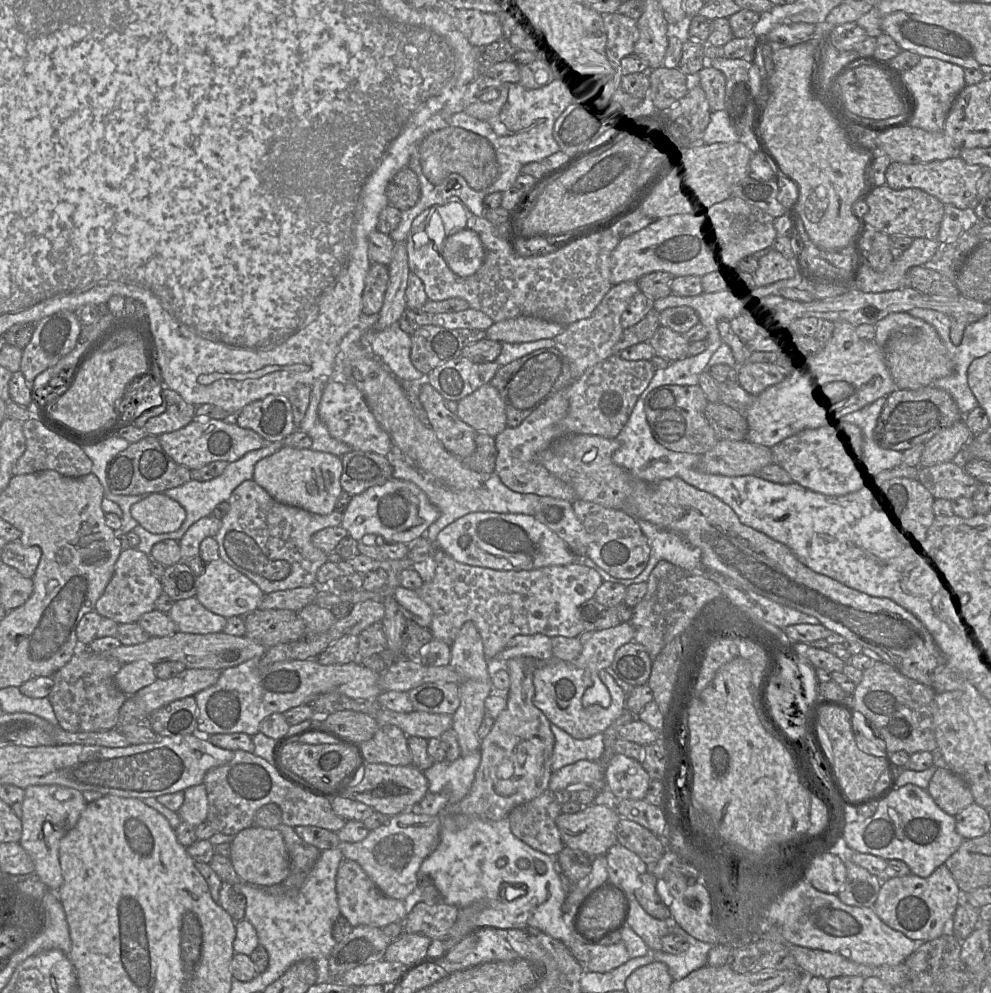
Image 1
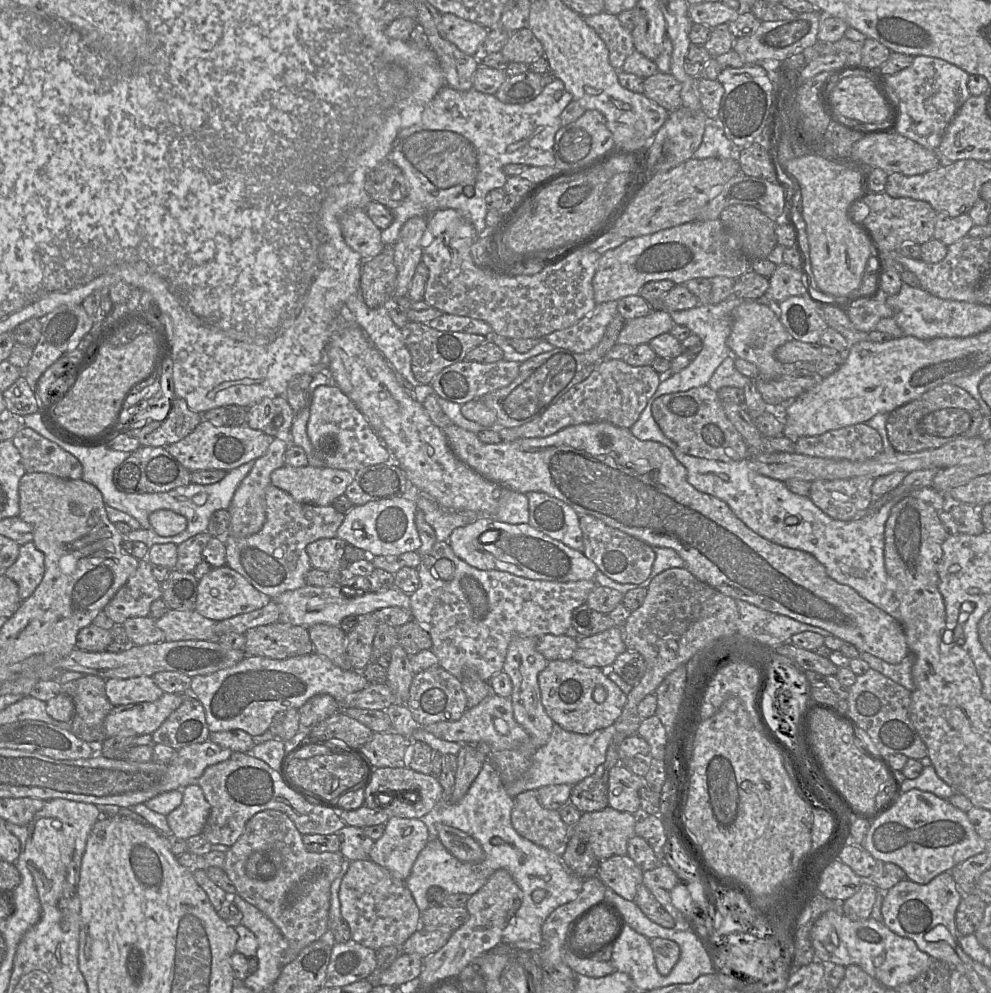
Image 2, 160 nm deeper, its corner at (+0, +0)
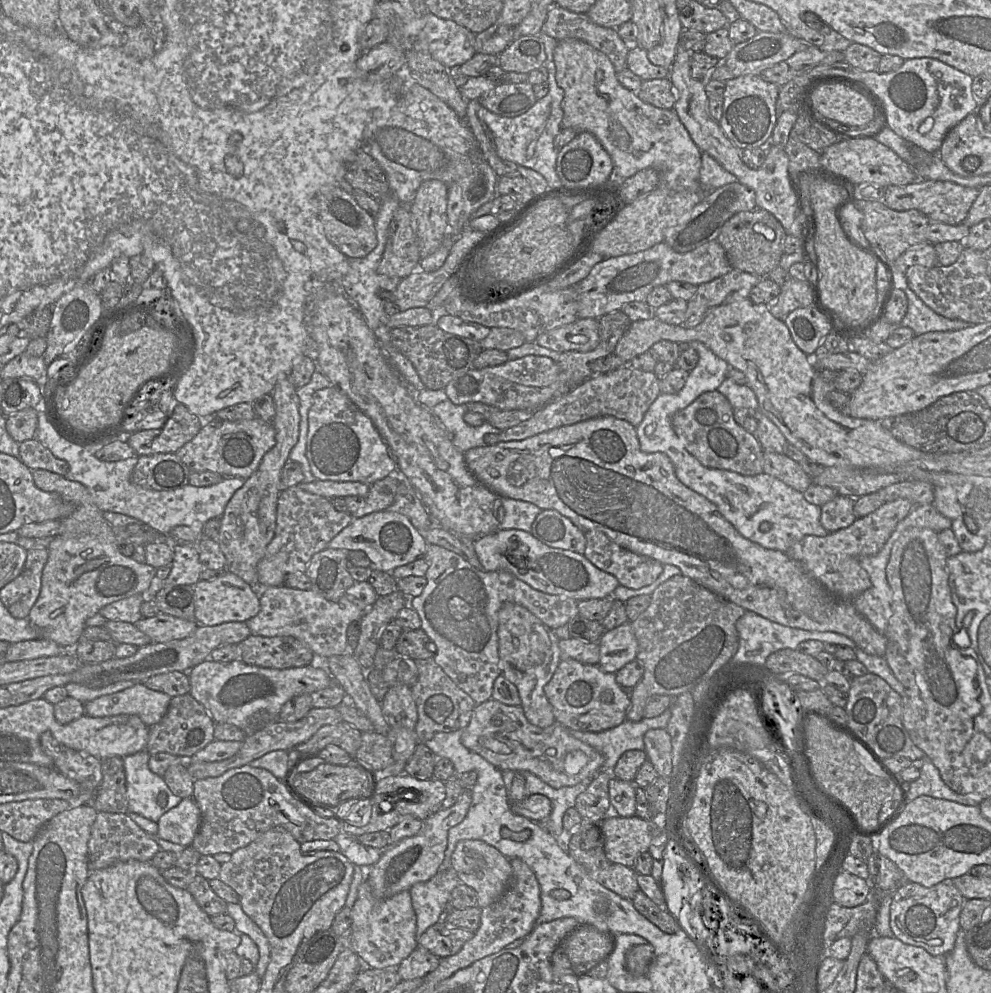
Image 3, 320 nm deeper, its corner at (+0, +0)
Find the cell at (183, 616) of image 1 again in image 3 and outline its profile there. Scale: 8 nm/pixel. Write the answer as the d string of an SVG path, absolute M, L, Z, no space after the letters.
M158 613L151 618L141 618L135 627L146 634L151 643L165 643L182 640L195 632L196 621L188 621L168 614Z

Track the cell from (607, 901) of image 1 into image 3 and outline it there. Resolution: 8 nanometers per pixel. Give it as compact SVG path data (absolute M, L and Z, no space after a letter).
M579 925L560 945L576 976L587 974L604 960L611 948L610 941L597 930Z

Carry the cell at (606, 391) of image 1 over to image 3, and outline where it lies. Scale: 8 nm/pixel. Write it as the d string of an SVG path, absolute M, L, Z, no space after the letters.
M625 364L607 373L592 374L568 394L536 410L528 420L501 431L500 441L520 441L554 428L602 416L614 416L636 428L660 394L660 379L654 372L644 372Z

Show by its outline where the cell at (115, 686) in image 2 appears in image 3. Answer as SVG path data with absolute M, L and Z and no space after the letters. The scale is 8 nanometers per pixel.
M136 683L120 692L103 695L85 703L84 711L90 717L135 715L150 728L162 719L170 700L169 695L150 690L143 683Z

